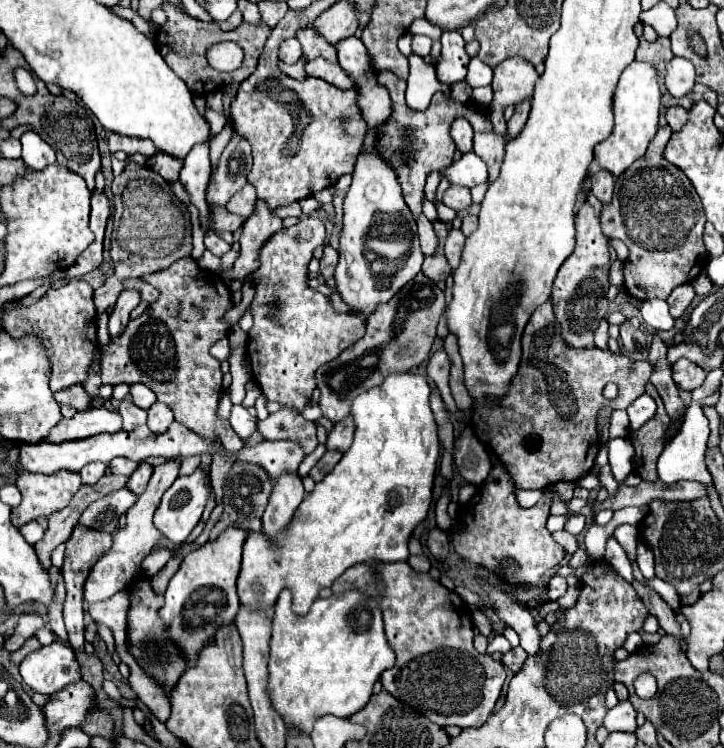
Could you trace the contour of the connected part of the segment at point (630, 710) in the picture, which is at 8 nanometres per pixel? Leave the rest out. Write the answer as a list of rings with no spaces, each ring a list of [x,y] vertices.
[[[625,700],[609,710],[603,726],[607,726],[609,732],[635,732],[637,730],[635,718],[637,718],[637,712],[635,712],[633,704],[629,700]]]

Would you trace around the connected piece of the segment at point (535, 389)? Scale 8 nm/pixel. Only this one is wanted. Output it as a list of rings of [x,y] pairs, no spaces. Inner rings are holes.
[[[547,300],[533,312],[523,332],[521,366],[507,396],[501,406],[475,404],[471,418],[473,432],[497,454],[519,490],[541,490],[557,482],[577,482],[593,468],[599,450],[595,428],[599,408],[607,404],[613,408],[627,408],[645,392],[649,374],[649,362],[635,362],[625,354],[599,348],[567,348],[561,340],[551,302]],[[609,382],[619,388],[613,400],[603,396],[603,388]]]

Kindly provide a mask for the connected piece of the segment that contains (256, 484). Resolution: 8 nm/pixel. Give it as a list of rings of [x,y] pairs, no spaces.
[[[233,462],[225,480],[227,480],[227,486],[223,484],[223,514],[211,530],[211,538],[217,538],[227,526],[239,526],[251,532],[259,532],[261,516],[265,512],[269,494],[273,490],[273,482],[269,482],[269,474],[265,474],[261,466],[253,466],[249,462]]]

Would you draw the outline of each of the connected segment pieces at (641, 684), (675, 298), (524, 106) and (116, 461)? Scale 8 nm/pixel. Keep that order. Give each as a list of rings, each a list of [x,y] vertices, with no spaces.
[[[645,673],[635,679],[634,688],[639,697],[648,699],[657,692],[657,683],[651,674]]]
[[[691,284],[677,286],[677,290],[673,290],[673,294],[667,298],[669,314],[673,318],[679,318],[683,314],[683,310],[693,302],[693,298],[695,298],[695,292],[693,292],[693,286]]]
[[[527,98],[525,102],[521,102],[521,106],[515,106],[513,118],[507,122],[507,126],[509,126],[509,136],[511,136],[511,138],[515,138],[515,136],[521,132],[521,128],[525,126],[525,122],[527,122],[527,118],[529,118],[529,108],[531,108],[531,100],[529,100],[529,98]]]
[[[113,458],[113,462],[109,466],[111,466],[113,474],[127,474],[127,476],[133,474],[135,468],[137,468],[137,464],[129,458]]]

